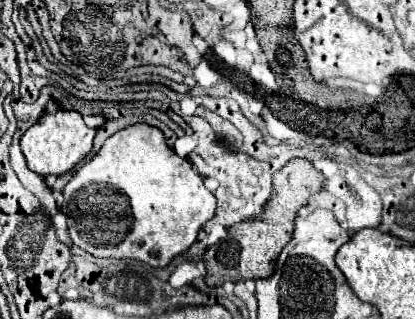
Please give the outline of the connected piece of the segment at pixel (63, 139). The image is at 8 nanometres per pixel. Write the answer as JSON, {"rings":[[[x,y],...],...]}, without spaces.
{"rings":[[[59,109],[57,113],[45,113],[33,127],[25,131],[25,135],[21,137],[21,149],[31,171],[39,173],[41,177],[47,175],[59,177],[71,171],[79,161],[87,157],[93,145],[93,137],[95,137],[95,129],[89,129],[77,111]]]}

